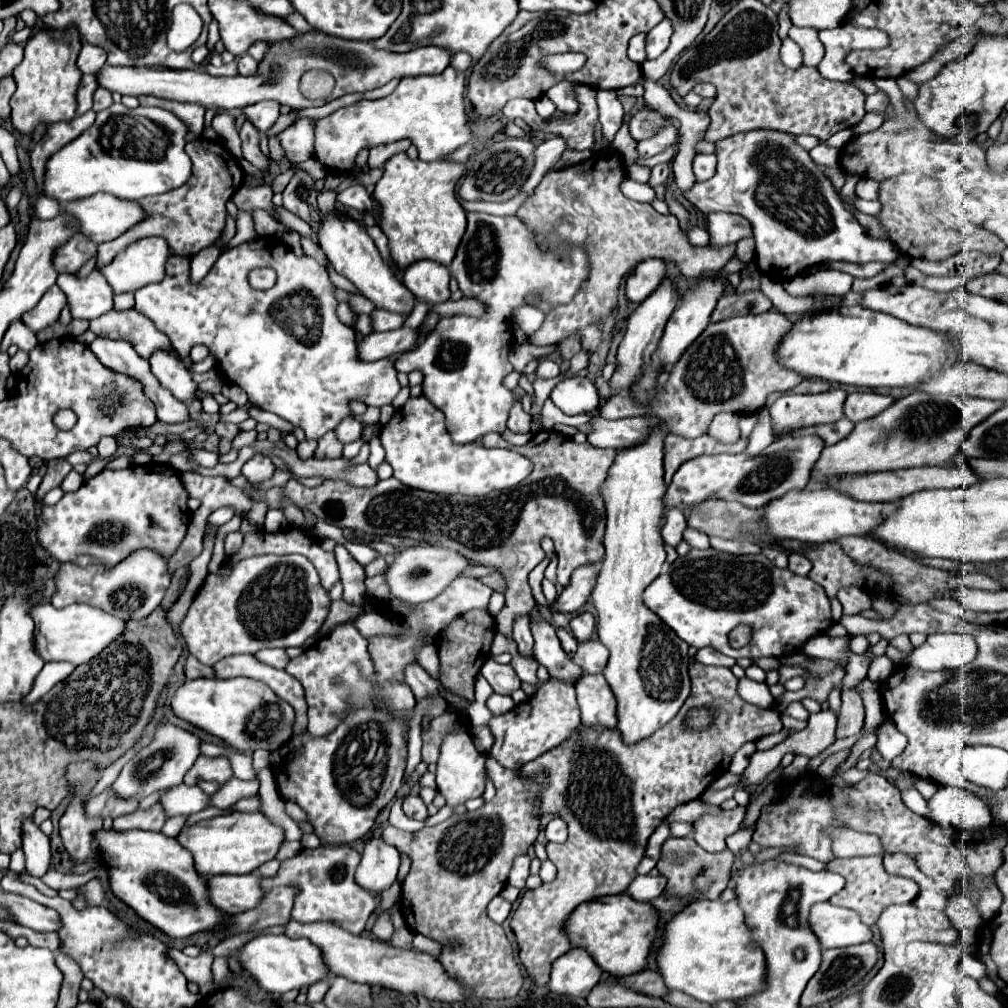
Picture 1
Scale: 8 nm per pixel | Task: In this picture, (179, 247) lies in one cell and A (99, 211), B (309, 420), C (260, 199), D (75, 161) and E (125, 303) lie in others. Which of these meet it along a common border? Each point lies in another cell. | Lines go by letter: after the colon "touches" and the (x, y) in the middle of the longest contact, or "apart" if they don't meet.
A: touches (130, 227)
B: touches (181, 255)
C: touches (236, 191)
D: touches (180, 185)
E: apart

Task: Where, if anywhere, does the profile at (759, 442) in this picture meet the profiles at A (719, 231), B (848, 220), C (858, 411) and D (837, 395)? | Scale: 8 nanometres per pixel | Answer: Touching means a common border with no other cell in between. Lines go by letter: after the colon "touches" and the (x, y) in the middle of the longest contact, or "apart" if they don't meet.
A: apart
B: apart
C: apart
D: touches (771, 422)

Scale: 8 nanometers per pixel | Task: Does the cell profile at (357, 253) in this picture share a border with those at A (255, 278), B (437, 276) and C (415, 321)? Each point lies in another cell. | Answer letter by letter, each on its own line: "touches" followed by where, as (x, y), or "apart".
A: apart
B: touches (409, 290)
C: touches (413, 307)

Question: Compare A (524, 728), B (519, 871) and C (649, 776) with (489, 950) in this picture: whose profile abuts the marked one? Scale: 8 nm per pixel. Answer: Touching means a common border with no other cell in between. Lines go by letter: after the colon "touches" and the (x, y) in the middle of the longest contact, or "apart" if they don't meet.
A: touches (500, 763)
B: touches (512, 865)
C: touches (538, 789)

